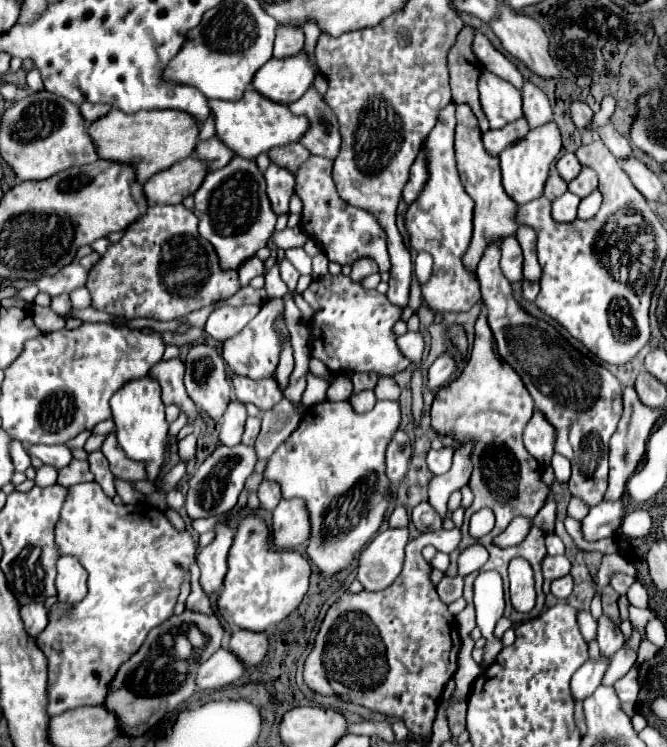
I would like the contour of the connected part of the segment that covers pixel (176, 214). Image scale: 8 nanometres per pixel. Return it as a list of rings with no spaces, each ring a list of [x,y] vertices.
[[[151,204],[147,214],[143,214],[131,228],[125,230],[117,244],[111,244],[101,260],[89,270],[87,290],[91,294],[91,306],[95,310],[107,312],[117,318],[153,318],[153,320],[173,320],[199,310],[207,304],[225,300],[239,290],[237,272],[219,272],[219,262],[215,250],[197,232],[197,218],[183,204]]]

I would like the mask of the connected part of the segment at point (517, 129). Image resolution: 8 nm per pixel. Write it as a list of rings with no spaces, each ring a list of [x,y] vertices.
[[[519,118],[517,122],[501,128],[501,130],[489,130],[487,134],[482,134],[482,142],[485,150],[491,156],[499,156],[501,150],[505,150],[509,144],[515,144],[517,140],[521,140],[523,136],[527,136],[529,126],[525,118]]]

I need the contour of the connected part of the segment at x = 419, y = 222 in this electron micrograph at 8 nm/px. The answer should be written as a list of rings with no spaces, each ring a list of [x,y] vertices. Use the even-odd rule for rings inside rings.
[[[451,102],[447,108],[443,108],[443,112],[439,112],[437,124],[423,144],[429,178],[419,198],[407,208],[405,214],[405,228],[409,232],[411,248],[425,250],[433,256],[433,276],[425,286],[422,286],[422,295],[427,300],[429,308],[435,312],[467,312],[481,300],[479,282],[473,280],[473,274],[467,272],[465,266],[461,264],[461,256],[465,254],[471,242],[475,206],[473,200],[463,190],[455,166],[456,124],[455,104]]]

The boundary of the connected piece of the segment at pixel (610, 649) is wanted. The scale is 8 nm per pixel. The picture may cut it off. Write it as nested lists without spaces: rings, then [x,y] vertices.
[[[601,614],[597,620],[597,642],[599,648],[605,656],[613,656],[617,652],[617,648],[621,648],[623,644],[623,634],[619,630],[619,624],[613,622],[607,614]]]

